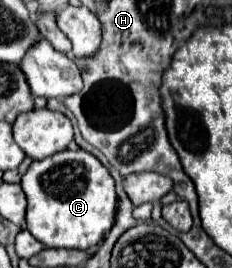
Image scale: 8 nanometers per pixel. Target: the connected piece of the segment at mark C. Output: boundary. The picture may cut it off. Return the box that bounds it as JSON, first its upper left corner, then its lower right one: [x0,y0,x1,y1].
[20,151,116,251]

